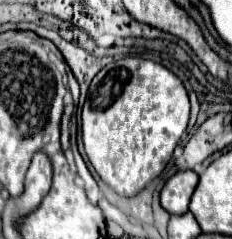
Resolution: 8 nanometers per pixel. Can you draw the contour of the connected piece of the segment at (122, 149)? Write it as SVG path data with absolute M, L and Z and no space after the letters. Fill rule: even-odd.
M121 58L107 64L95 76L95 82L91 82L87 100L83 104L81 122L85 154L95 172L119 196L135 196L169 164L173 150L189 122L189 96L183 82L165 66L145 58Z

